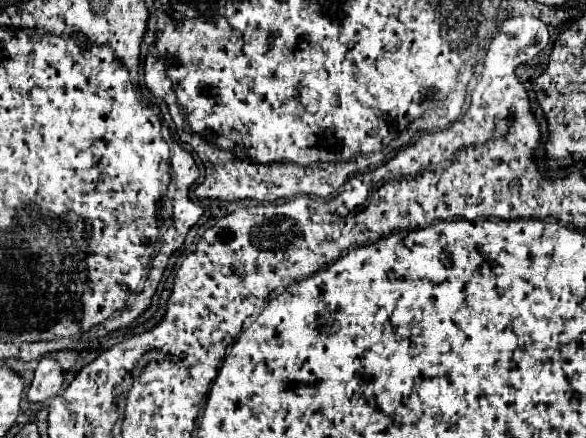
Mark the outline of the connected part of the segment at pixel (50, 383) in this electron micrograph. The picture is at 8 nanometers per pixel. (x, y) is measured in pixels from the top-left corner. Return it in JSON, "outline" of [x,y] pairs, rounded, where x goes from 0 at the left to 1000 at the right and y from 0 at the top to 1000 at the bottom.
{"outline":[[[72,815],[61,838],[55,879],[44,897],[48,916],[55,920],[78,916],[78,911],[96,906],[102,893],[106,893],[106,842],[99,824],[92,824],[89,815]]]}

